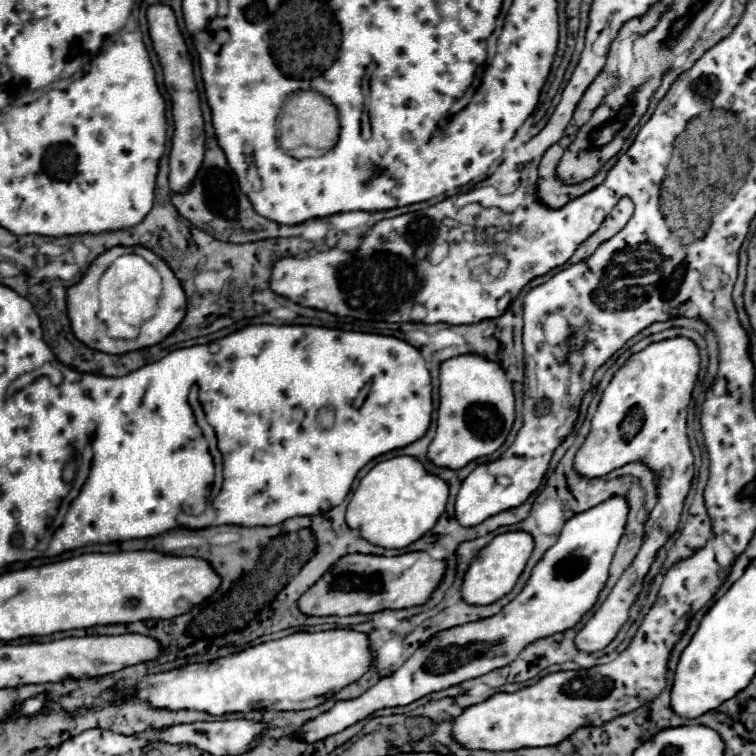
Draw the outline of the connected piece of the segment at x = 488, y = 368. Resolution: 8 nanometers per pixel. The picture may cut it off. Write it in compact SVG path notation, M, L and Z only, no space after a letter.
M480 354L448 358L440 366L440 406L438 428L430 442L428 458L436 466L452 470L496 452L514 424L514 390L504 368Z

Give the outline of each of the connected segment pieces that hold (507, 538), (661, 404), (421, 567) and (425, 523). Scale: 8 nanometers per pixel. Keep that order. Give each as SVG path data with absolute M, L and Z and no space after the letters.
M514 530L514 532L504 532L492 538L492 542L488 546L484 546L480 550L480 554L472 560L466 576L464 576L464 584L462 584L462 594L466 602L472 604L492 604L496 600L500 600L504 594L508 594L516 580L520 578L530 554L534 548L534 540L528 532L522 530Z
M684 336L654 342L642 352L632 354L626 364L616 370L614 378L606 386L598 410L592 418L590 434L574 458L576 472L584 474L586 478L606 476L614 468L638 460L648 464L658 476L658 504L654 506L650 520L646 522L646 538L642 550L624 570L606 602L578 632L574 642L582 652L598 652L616 638L618 630L628 620L628 612L642 590L644 576L656 560L658 550L678 530L684 498L694 478L694 454L690 450L690 440L686 434L686 416L698 372L698 346Z
M408 552L392 558L348 554L304 592L300 610L308 616L350 616L420 606L432 598L444 572L446 560L434 560L428 552Z
M396 456L378 462L358 484L348 504L346 522L360 530L362 538L382 548L406 548L422 534L434 528L446 508L448 484L434 474L428 474L420 460L412 456Z

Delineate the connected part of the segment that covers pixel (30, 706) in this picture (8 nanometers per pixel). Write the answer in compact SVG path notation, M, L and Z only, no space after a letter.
M44 696L30 698L30 700L26 700L26 702L22 704L22 708L20 708L20 712L18 712L18 714L22 714L22 716L32 716L32 714L40 712L44 706L46 706L46 700L44 700Z

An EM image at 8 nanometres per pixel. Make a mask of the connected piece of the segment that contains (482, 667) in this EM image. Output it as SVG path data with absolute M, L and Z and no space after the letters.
M612 496L586 512L574 514L564 524L558 542L550 550L546 550L542 560L534 566L524 590L508 606L504 606L500 614L468 622L464 626L454 626L452 630L442 630L440 634L432 636L404 662L400 670L396 670L392 676L382 678L360 698L336 702L336 706L328 710L328 714L320 714L312 722L306 722L304 740L324 740L368 718L376 710L408 706L430 692L446 690L466 680L480 678L514 662L528 644L574 628L582 620L582 616L596 604L598 594L608 580L608 568L624 534L628 512L628 500L622 496Z

